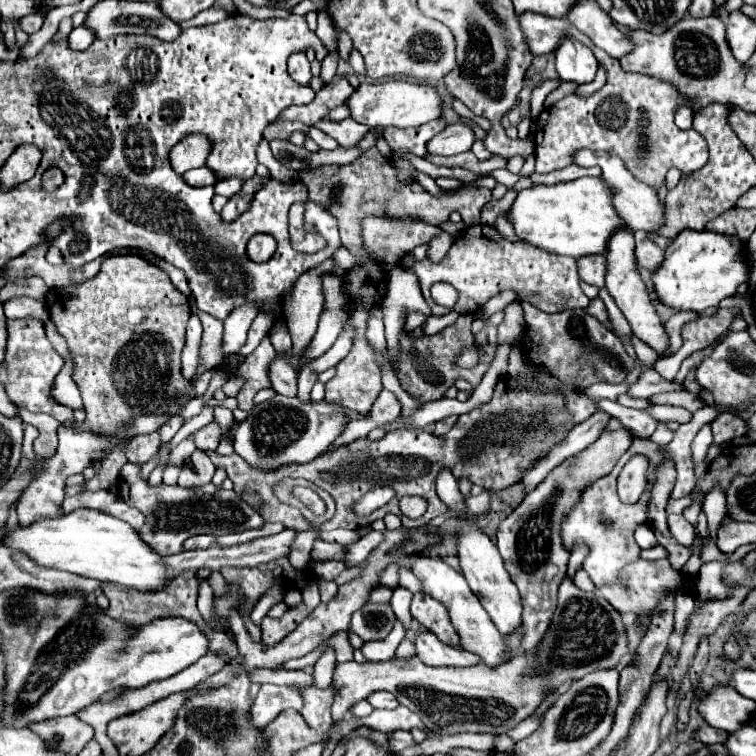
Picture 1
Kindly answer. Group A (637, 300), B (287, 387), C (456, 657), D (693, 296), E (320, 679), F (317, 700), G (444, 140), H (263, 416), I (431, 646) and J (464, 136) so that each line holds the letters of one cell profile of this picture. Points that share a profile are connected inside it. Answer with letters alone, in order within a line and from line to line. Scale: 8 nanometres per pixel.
A
B
C I
D
E
F
G J
H

